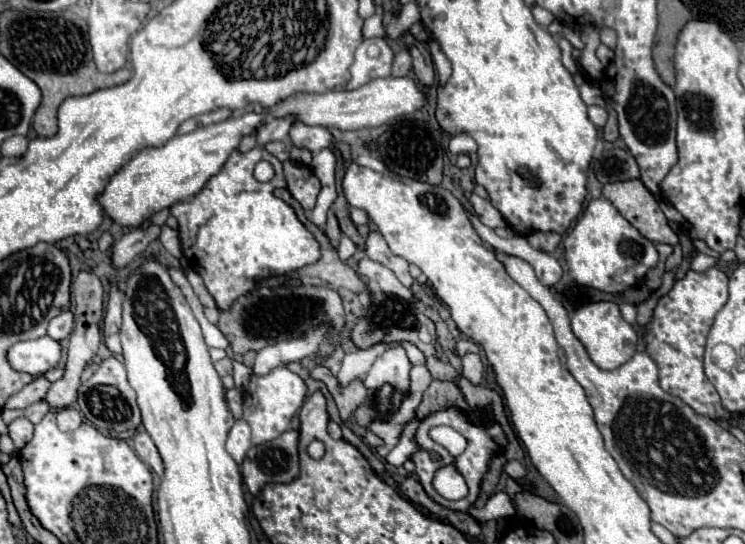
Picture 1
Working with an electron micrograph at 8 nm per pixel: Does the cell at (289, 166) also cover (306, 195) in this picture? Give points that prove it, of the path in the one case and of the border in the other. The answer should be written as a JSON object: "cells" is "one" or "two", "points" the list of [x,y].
{"cells":"one","points":[[298,192]]}

